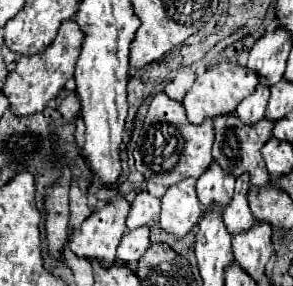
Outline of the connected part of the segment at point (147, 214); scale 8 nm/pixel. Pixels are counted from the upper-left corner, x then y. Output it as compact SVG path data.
M147 190L139 192L131 204L131 212L127 216L127 228L135 230L143 224L151 224L159 216L159 206L161 206L161 198L149 194Z

